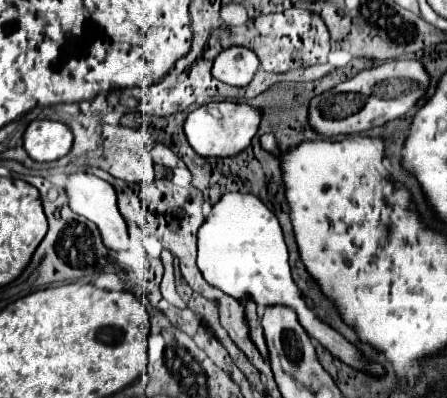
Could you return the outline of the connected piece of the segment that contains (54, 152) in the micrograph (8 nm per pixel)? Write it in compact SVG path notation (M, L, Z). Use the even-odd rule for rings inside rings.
M49 119L31 121L25 135L23 147L33 161L55 161L65 157L73 147L73 133L67 125Z

